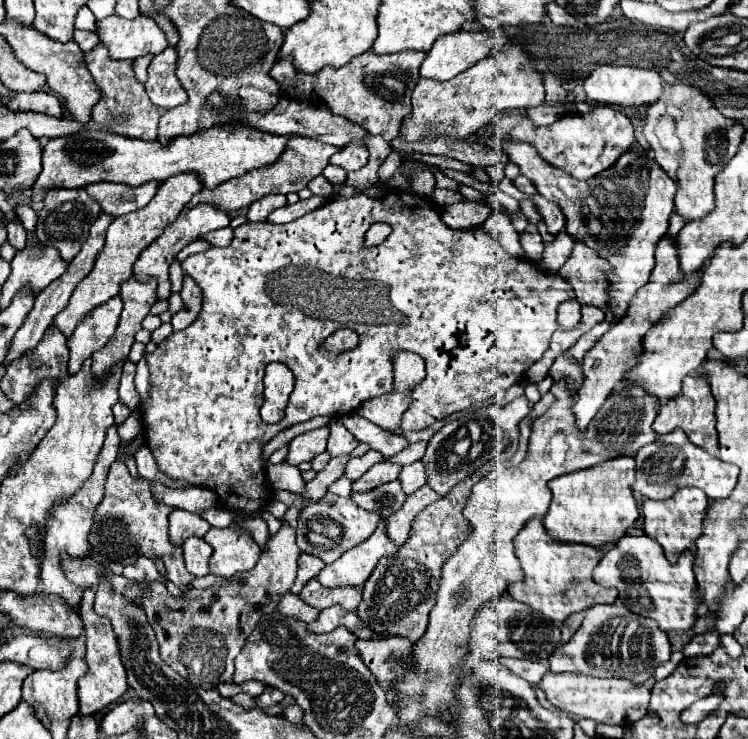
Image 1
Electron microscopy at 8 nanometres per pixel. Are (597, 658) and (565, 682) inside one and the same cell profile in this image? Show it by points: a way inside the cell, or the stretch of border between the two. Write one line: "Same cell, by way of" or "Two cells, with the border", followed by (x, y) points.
Two cells, with the border (549, 671), (555, 673), (582, 673), (588, 676), (595, 676), (596, 678), (628, 679), (631, 683), (637, 685), (646, 683), (649, 679), (653, 678)

